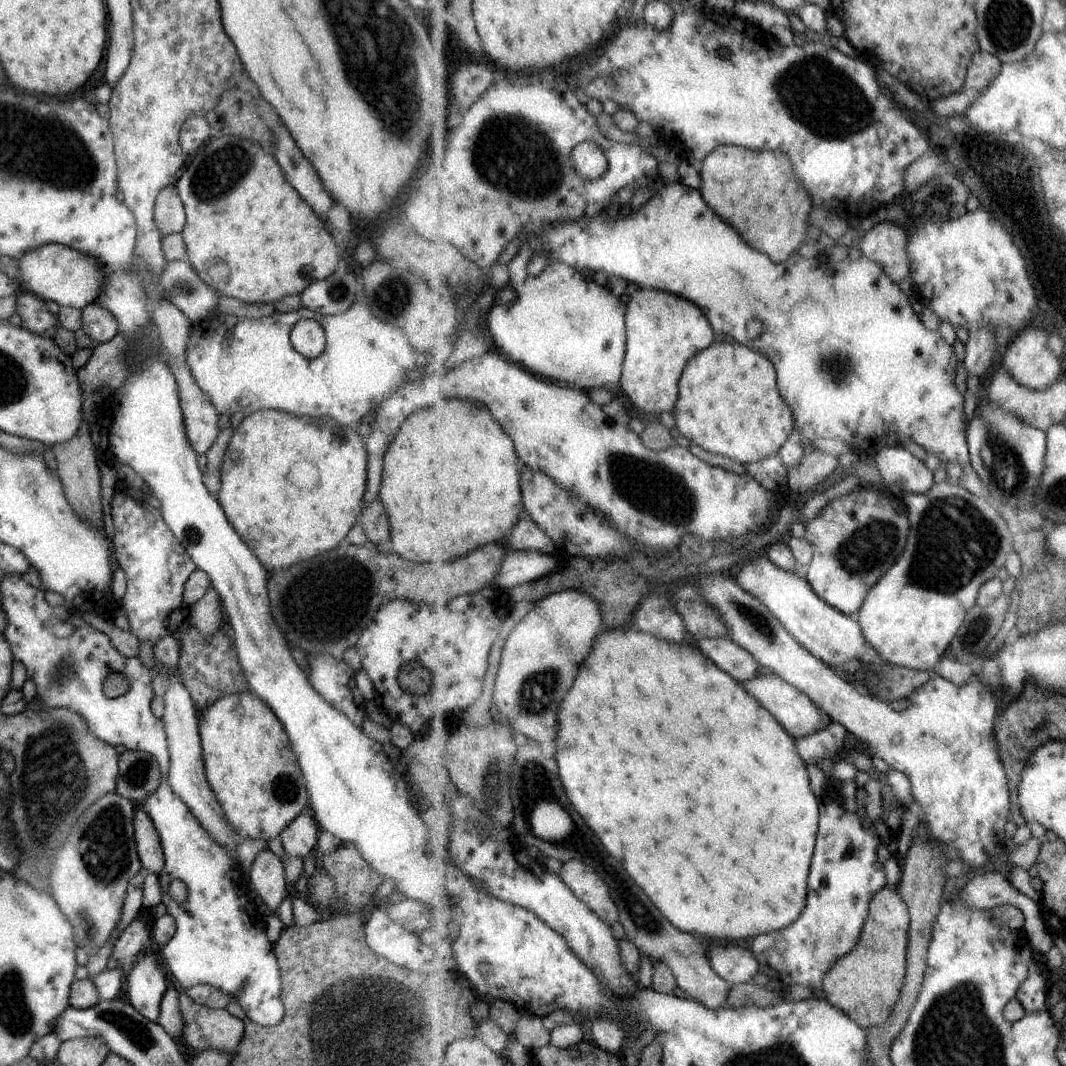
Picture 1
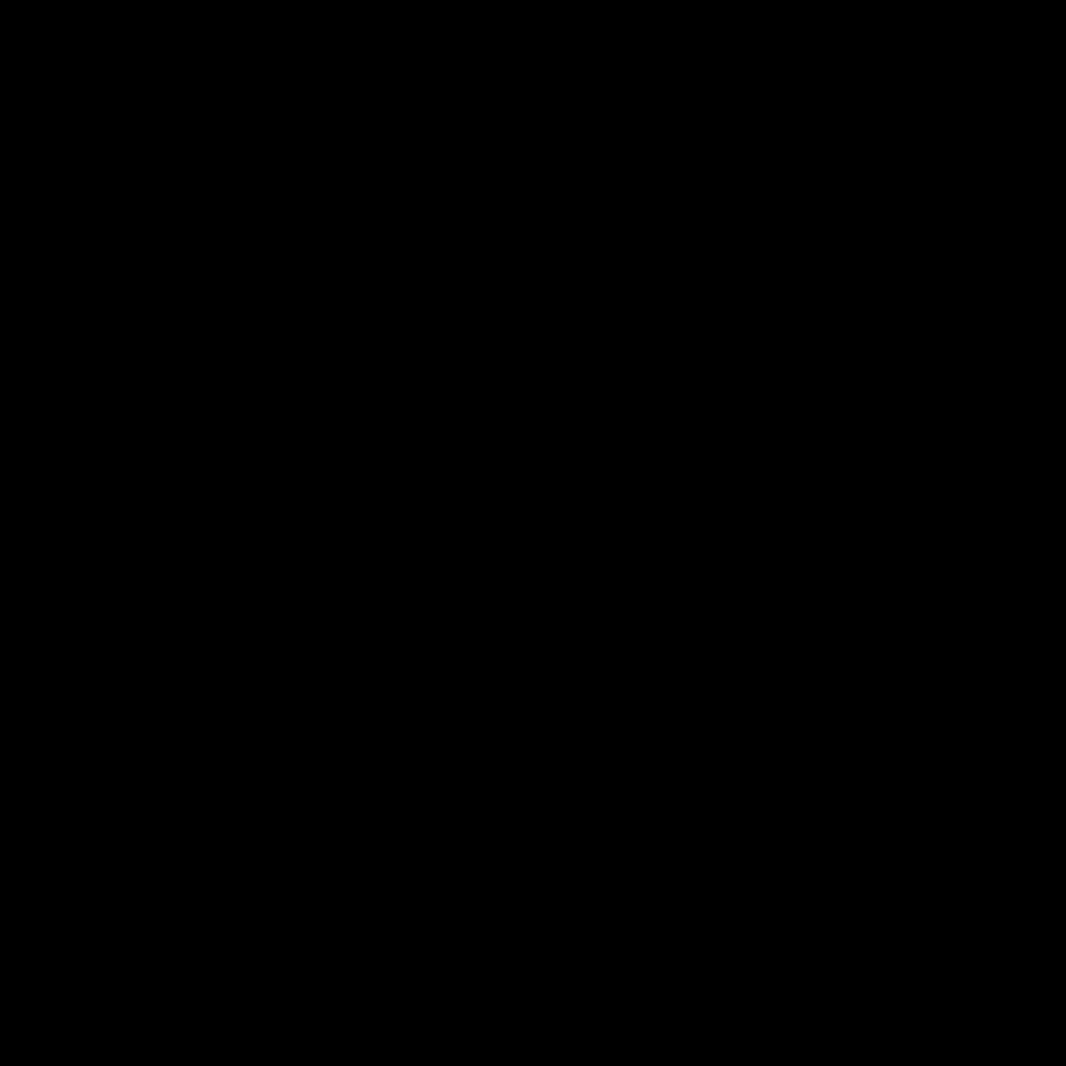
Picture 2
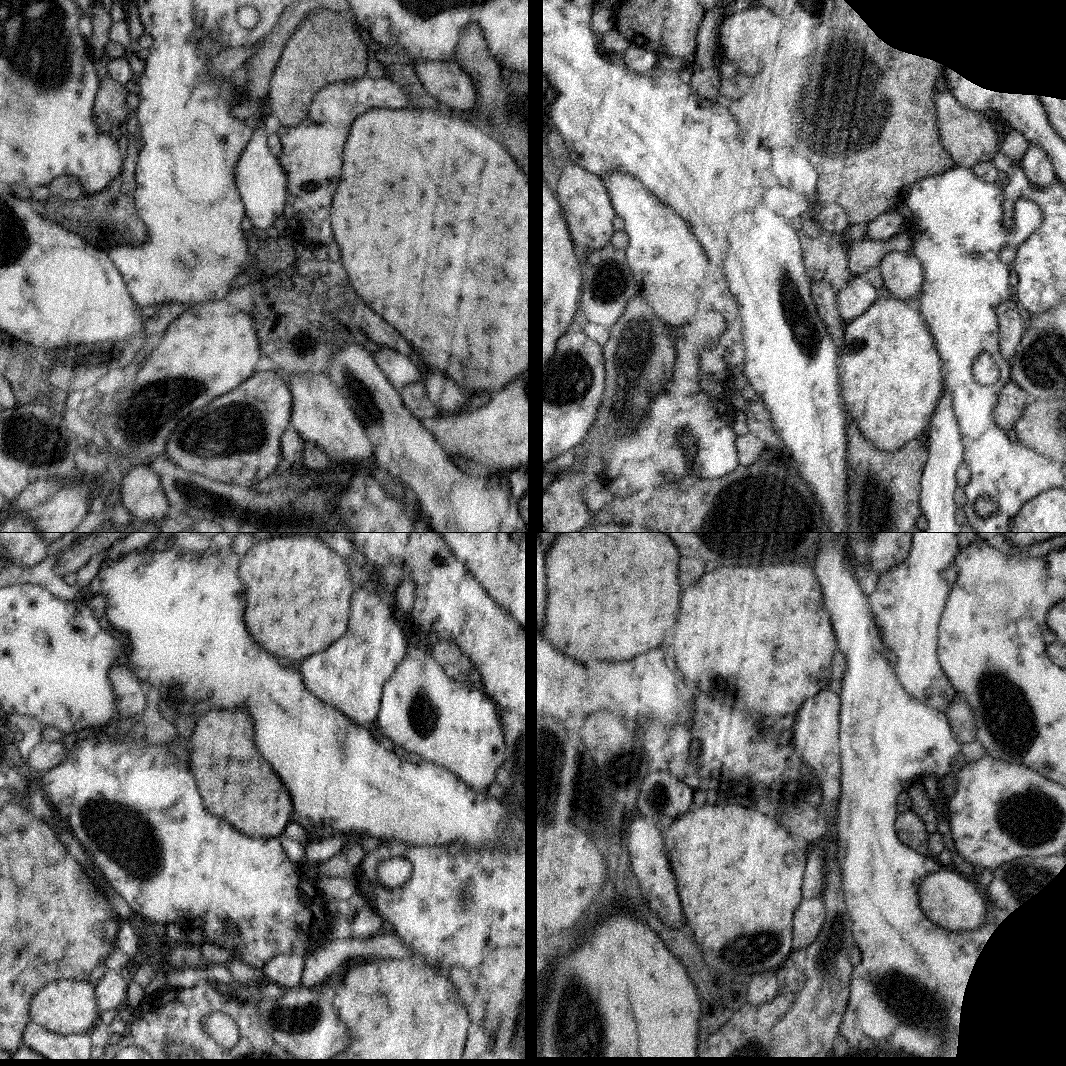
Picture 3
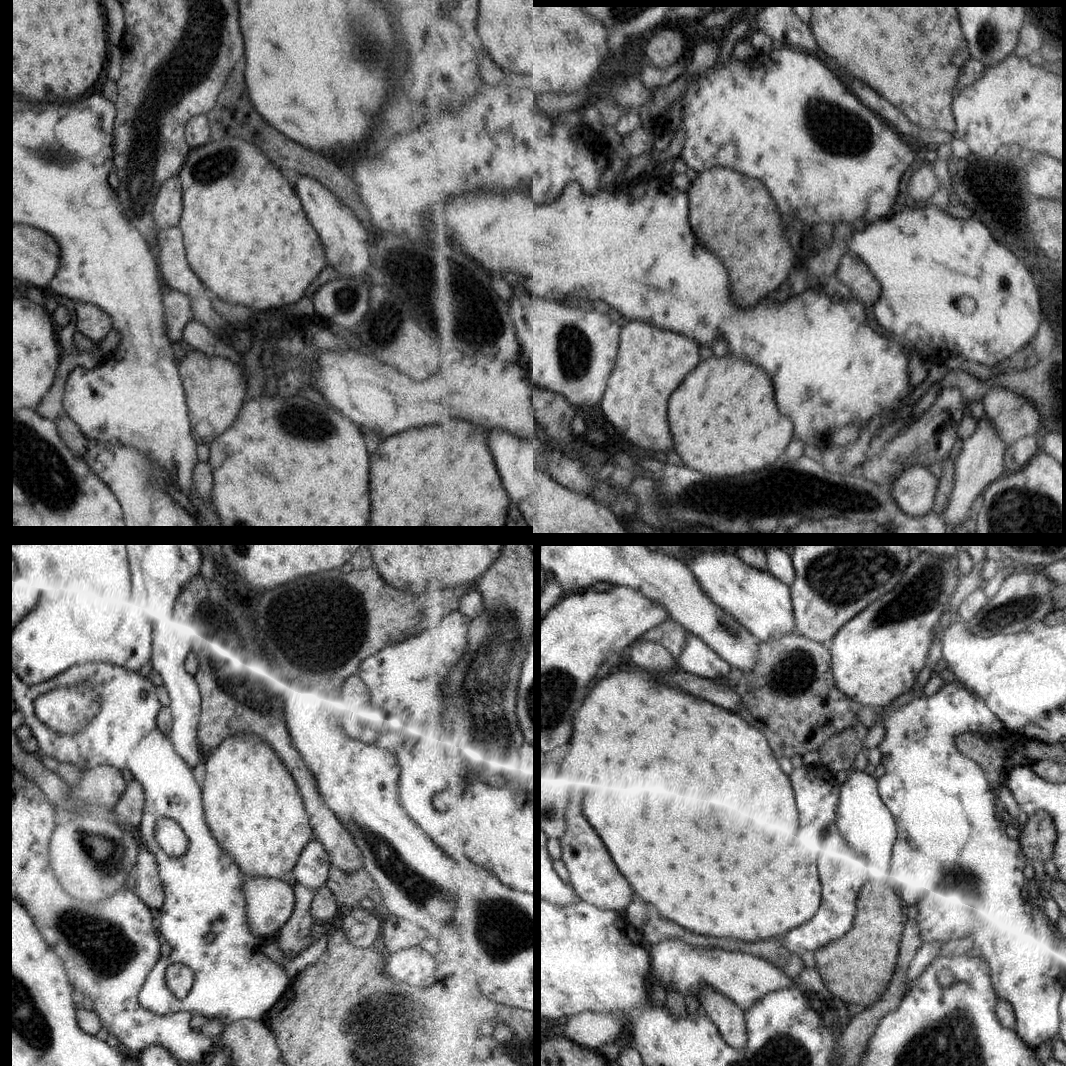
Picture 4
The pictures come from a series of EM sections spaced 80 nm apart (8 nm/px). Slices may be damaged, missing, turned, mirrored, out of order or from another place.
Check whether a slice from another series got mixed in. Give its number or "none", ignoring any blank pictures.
none

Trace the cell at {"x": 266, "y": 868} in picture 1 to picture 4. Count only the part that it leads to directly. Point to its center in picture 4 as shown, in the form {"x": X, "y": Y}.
{"x": 268, "y": 900}

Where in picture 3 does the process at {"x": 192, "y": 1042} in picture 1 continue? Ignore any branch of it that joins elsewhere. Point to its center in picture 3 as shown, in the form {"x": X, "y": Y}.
{"x": 968, "y": 135}

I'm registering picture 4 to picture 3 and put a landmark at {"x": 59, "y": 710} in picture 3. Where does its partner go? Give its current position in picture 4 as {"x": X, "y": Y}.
{"x": 921, "y": 233}

